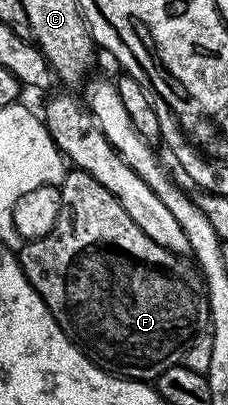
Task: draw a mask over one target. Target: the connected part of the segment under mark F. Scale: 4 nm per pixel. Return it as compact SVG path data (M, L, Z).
M67 171L60 189L59 217L51 232L39 240L25 241L22 251L17 253L28 282L32 282L68 339L73 340L92 363L128 380L157 381L164 370L187 359L190 343L205 328L207 331L210 324L210 302L199 269L193 263L185 264L187 261L175 252L152 242L152 238L128 218L124 206L120 206L92 174Z

